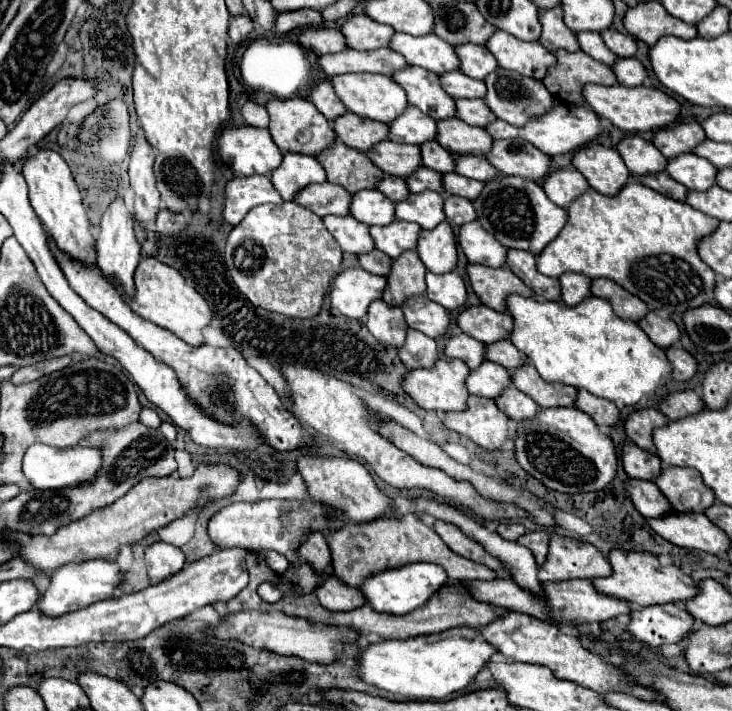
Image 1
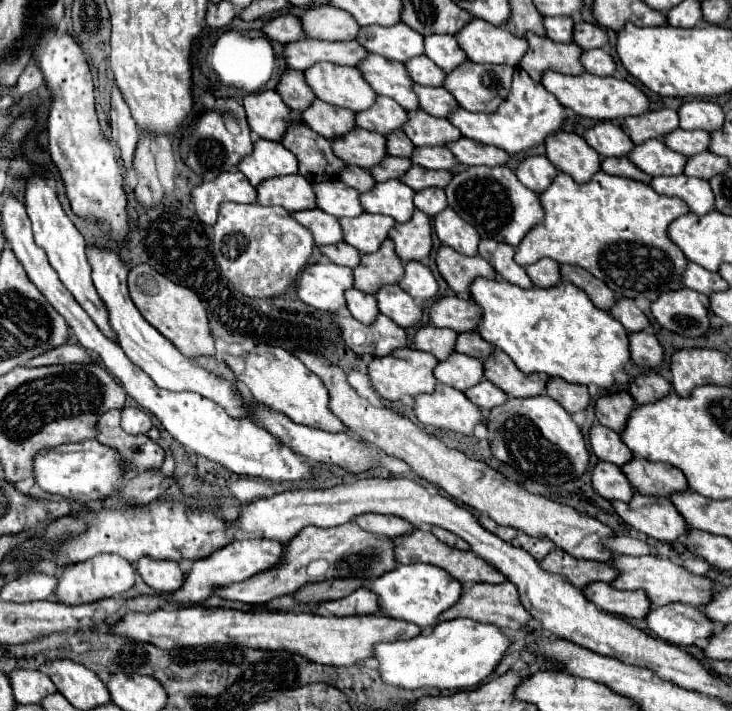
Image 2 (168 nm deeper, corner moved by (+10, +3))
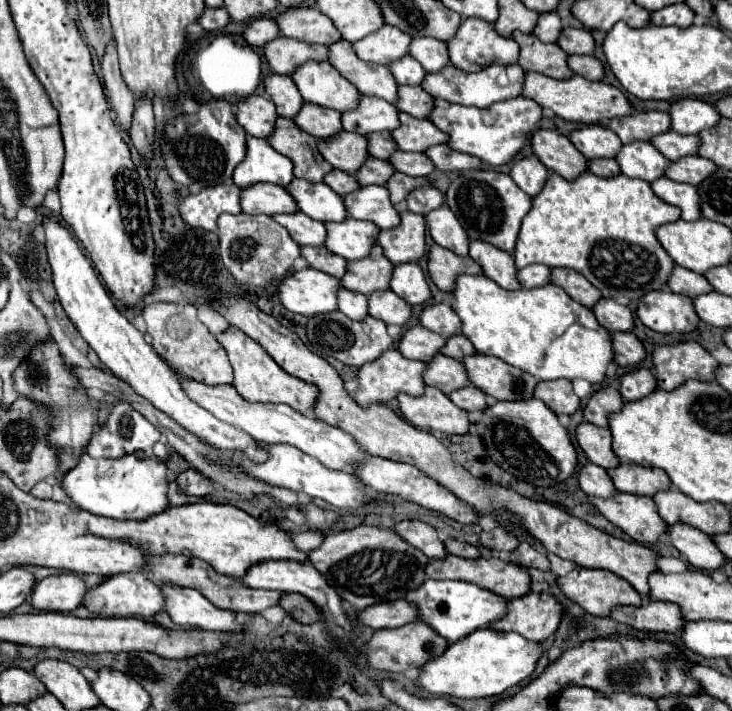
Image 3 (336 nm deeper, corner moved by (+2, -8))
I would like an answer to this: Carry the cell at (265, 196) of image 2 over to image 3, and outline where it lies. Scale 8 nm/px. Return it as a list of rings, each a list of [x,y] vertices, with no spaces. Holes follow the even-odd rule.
[[[255,183],[249,189],[243,189],[245,195],[241,195],[241,207],[243,213],[249,215],[277,215],[277,213],[297,213],[299,205],[291,197],[291,193],[273,183]]]

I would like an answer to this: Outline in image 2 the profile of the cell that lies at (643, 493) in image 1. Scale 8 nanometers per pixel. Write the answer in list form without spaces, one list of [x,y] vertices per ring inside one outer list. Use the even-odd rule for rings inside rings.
[[[597,462],[591,472],[591,486],[607,500],[631,500],[633,488],[629,480],[623,476],[619,466],[609,462]]]

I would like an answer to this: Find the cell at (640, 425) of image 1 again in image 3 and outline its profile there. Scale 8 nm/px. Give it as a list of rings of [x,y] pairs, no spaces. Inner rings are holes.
[[[605,387],[601,391],[597,391],[589,403],[583,409],[583,415],[589,423],[597,425],[597,427],[609,427],[609,415],[615,411],[621,411],[625,405],[621,393],[613,387]]]

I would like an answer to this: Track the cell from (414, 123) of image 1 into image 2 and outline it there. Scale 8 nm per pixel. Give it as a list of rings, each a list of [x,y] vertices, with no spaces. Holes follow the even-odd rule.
[[[377,96],[373,108],[355,114],[355,124],[359,128],[379,132],[387,136],[391,130],[401,128],[407,122],[407,112],[387,96]]]

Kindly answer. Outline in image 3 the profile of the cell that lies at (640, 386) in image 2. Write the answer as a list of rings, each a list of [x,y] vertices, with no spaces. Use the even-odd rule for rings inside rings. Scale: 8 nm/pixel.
[[[639,367],[639,369],[621,377],[621,395],[629,403],[651,395],[655,389],[657,389],[657,379],[645,367]]]

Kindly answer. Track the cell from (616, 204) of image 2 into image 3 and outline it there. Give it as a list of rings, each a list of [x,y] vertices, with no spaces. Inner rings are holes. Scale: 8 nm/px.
[[[589,171],[579,175],[577,181],[567,181],[553,173],[549,175],[545,189],[533,199],[529,215],[523,219],[519,241],[515,247],[515,265],[517,269],[533,263],[575,269],[585,275],[589,283],[595,283],[595,287],[603,291],[603,297],[615,299],[619,295],[625,297],[629,303],[635,303],[645,293],[671,291],[667,281],[675,269],[675,261],[661,247],[655,229],[677,219],[681,219],[681,209],[661,201],[647,181],[631,179],[625,175],[605,179]]]

